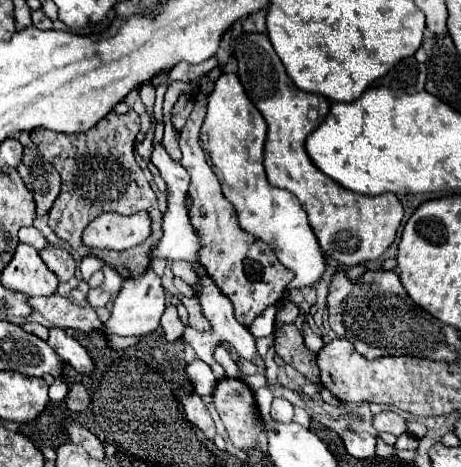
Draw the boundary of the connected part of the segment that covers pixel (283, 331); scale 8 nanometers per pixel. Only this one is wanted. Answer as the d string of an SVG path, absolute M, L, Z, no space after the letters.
M276 323L276 327L274 327L274 349L284 359L286 365L292 365L310 383L318 383L320 371L316 365L316 355L310 349L306 349L304 337L294 325Z

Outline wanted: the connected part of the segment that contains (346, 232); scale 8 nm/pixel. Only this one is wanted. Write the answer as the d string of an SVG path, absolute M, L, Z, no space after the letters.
M242 33L234 43L232 55L238 61L238 79L244 85L246 95L268 123L264 167L270 185L282 187L298 197L326 257L332 257L340 265L360 265L378 259L396 239L396 231L404 215L402 203L394 193L374 197L352 193L338 187L336 181L314 167L306 155L304 139L320 125L320 121L326 119L330 109L328 99L300 91L292 83L266 33Z

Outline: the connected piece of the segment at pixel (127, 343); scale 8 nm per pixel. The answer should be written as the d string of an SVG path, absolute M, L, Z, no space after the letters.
M112 334L107 337L108 345L116 351L122 351L124 349L127 349L132 345L136 345L136 343L139 343L139 341L140 341L140 337L136 337L136 336L121 337Z

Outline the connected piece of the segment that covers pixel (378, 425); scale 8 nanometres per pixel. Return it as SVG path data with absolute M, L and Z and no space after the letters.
M382 411L380 415L374 415L374 429L378 433L392 433L392 435L402 435L406 433L406 421L402 415L394 413L394 411Z

